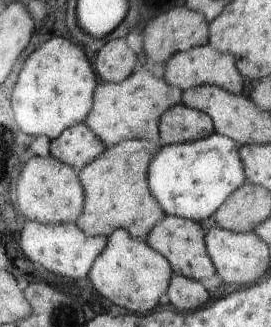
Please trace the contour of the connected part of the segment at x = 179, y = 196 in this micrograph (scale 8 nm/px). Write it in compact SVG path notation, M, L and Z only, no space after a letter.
M217 132L188 143L161 145L148 170L149 190L165 215L205 220L246 181L239 145Z

